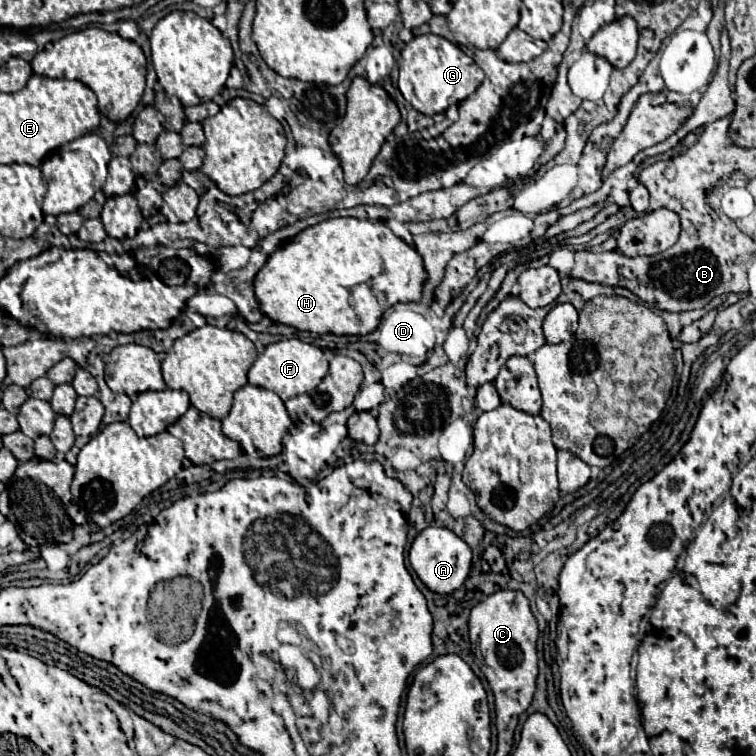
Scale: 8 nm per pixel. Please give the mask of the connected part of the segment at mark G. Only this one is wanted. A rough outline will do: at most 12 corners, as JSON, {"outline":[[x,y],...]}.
{"outline":[[427,33],[401,51],[397,86],[414,109],[443,113],[483,69]]}

